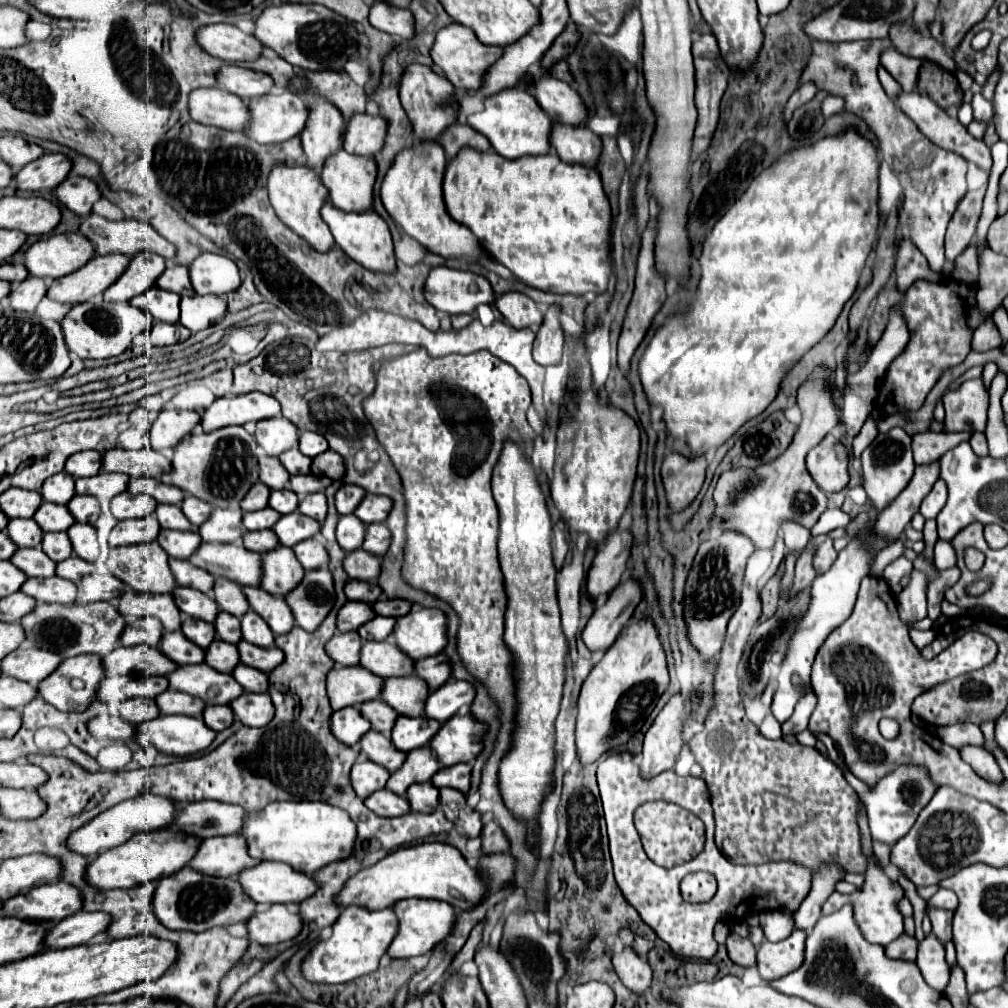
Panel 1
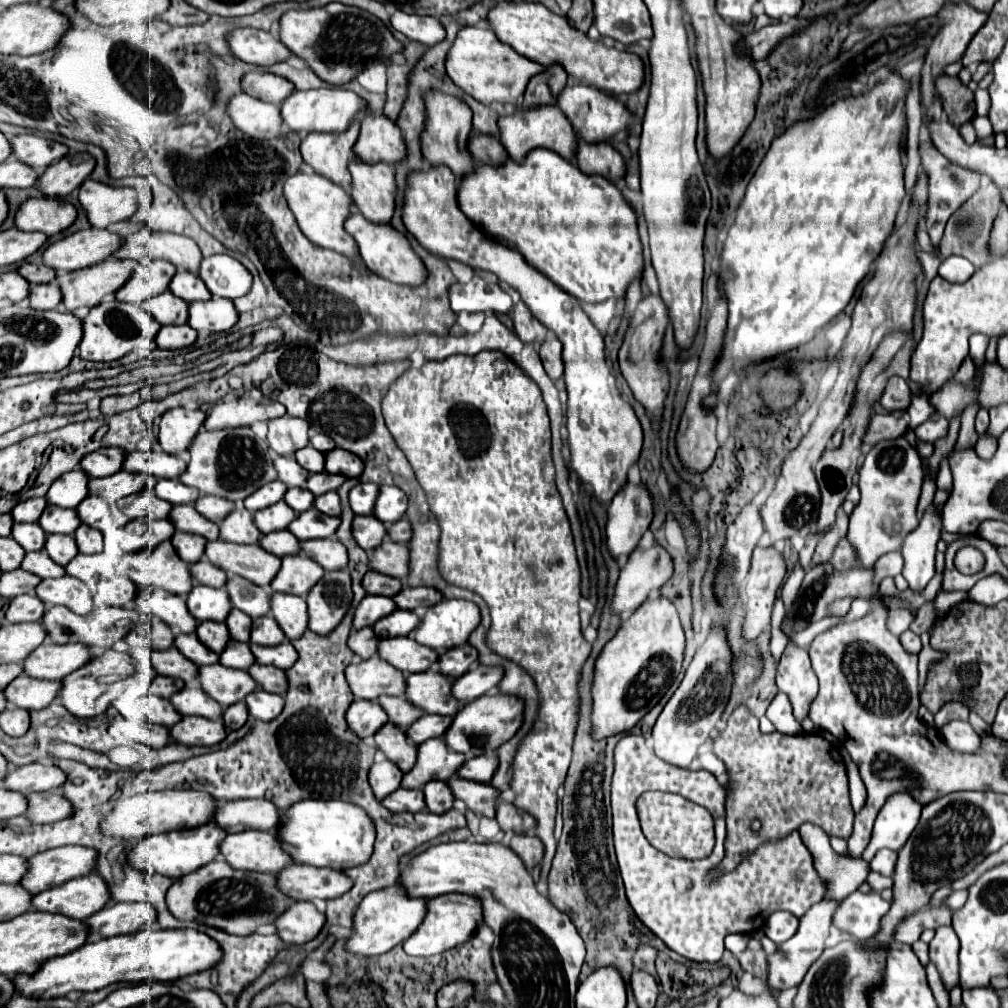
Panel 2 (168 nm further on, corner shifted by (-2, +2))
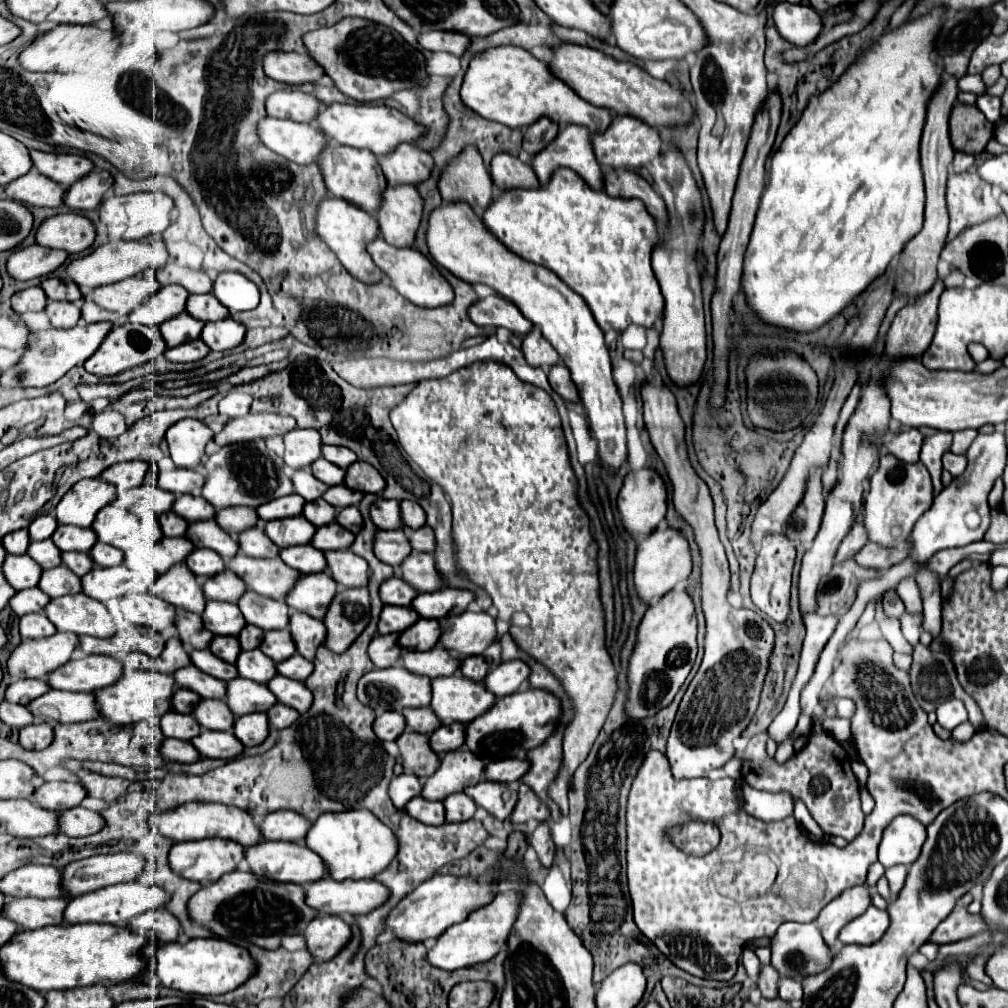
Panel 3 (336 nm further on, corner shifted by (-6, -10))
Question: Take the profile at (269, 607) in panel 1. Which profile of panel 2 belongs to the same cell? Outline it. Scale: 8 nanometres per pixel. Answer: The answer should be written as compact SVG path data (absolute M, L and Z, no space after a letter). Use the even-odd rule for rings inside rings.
M272 594L272 614L288 640L300 638L308 628L306 600L294 594Z

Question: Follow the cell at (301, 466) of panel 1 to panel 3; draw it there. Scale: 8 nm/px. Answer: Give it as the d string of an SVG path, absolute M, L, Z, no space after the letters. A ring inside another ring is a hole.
M318 458L310 468L312 468L312 474L314 474L320 482L324 482L324 484L328 484L328 486L342 484L344 468L338 468L336 464L330 464L330 462L324 460L324 458Z

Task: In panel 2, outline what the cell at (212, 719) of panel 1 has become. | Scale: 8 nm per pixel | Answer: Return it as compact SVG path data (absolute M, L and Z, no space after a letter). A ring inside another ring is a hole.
M238 702L238 704L232 704L230 708L224 710L224 724L228 730L238 730L246 724L248 720L248 712L246 712L246 704L244 702Z

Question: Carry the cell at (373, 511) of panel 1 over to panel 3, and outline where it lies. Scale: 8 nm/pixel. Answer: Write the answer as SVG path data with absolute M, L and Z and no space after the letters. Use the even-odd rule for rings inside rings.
M402 500L400 502L400 518L402 518L402 526L404 528L420 528L426 522L426 514L422 512L420 504L414 504L410 500Z

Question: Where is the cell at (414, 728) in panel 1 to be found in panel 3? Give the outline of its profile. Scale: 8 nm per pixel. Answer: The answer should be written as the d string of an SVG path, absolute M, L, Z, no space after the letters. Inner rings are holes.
M452 722L452 724L442 724L438 730L434 730L430 736L430 748L436 754L450 752L454 748L460 748L464 744L464 724Z

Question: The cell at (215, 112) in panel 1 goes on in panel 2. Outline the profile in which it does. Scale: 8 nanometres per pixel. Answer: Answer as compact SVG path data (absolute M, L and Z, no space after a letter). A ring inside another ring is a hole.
M244 92L236 94L230 100L228 114L238 130L256 140L272 140L284 134L280 108L270 102L252 98Z

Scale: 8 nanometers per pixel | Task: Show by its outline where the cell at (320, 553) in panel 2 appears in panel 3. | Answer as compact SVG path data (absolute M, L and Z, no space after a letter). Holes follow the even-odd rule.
M330 550L330 552L324 552L324 558L326 558L326 570L330 572L330 576L344 588L358 588L368 584L370 568L366 560L354 556L354 552Z

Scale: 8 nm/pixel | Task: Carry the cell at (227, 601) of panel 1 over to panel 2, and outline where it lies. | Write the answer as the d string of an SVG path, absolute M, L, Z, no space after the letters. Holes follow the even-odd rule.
M232 576L226 584L226 592L230 594L232 606L246 612L252 618L270 614L270 592L252 584L242 576Z

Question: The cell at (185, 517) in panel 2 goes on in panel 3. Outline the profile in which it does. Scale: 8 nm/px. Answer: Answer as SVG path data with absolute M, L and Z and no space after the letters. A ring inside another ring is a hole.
M214 518L208 520L198 520L190 522L186 538L196 546L196 548L210 548L222 556L222 560L230 560L230 556L238 554L238 542L214 524Z

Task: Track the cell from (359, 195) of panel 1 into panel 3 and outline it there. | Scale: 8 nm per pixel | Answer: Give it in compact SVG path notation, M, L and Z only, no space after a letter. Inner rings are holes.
M400 184L400 186L388 186L386 190L382 190L376 220L378 220L378 226L380 226L380 234L388 244L392 244L392 246L412 246L414 234L416 234L420 220L422 220L422 198L418 196L416 188L410 186L410 184Z

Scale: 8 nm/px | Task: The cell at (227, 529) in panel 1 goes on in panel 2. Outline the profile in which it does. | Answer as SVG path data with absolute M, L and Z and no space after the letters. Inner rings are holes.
M238 506L220 522L220 538L236 544L258 544L262 532L258 532L252 514L244 506Z

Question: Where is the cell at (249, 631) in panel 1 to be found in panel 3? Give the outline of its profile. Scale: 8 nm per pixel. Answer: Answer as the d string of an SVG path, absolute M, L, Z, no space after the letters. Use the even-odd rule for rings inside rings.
M270 630L264 634L260 650L274 662L288 660L294 654L294 642L290 640L290 630Z

